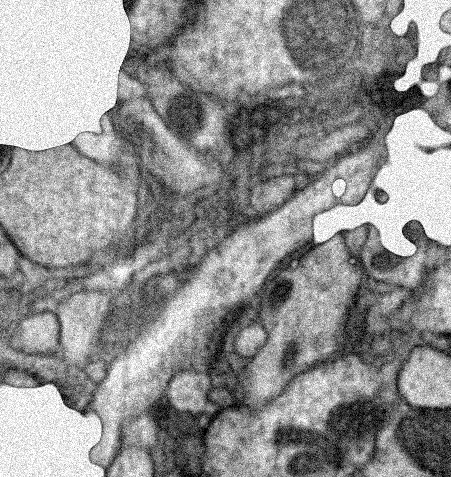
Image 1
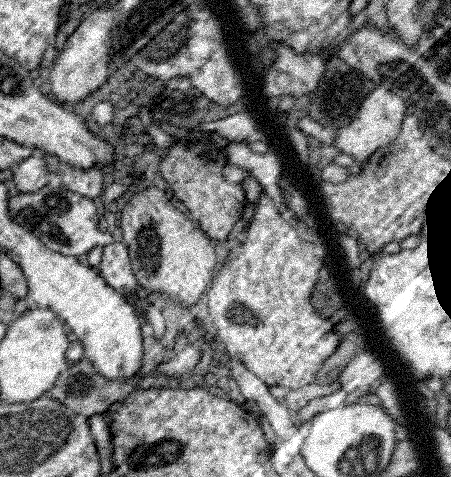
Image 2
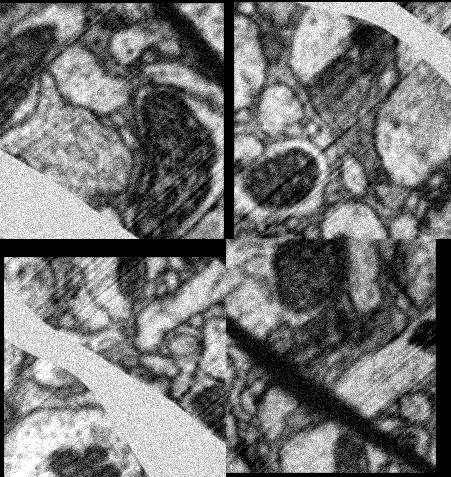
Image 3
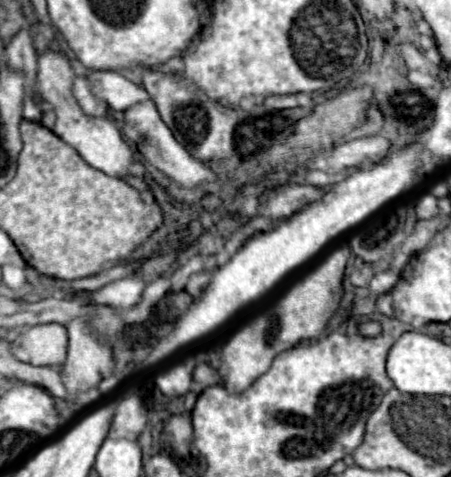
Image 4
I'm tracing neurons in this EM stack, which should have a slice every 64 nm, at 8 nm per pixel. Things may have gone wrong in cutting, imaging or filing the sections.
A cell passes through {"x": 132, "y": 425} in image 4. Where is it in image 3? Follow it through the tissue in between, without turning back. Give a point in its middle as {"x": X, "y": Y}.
{"x": 353, "y": 175}

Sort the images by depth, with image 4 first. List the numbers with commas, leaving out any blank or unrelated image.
4, 1, 3, 2

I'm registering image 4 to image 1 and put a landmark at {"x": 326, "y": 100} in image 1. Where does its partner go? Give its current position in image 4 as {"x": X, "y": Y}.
{"x": 335, "y": 113}

